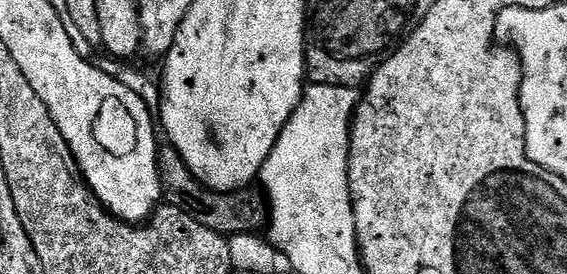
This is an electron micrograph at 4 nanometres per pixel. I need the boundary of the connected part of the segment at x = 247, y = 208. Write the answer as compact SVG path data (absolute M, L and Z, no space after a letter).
M169 141L159 142L158 172L165 206L180 209L180 213L188 213L192 221L200 221L200 225L212 229L220 236L249 235L261 232L267 226L268 204L261 190L213 191L208 189L195 177L192 169L188 169L184 157L180 157L180 149L176 149L176 145L172 145Z

